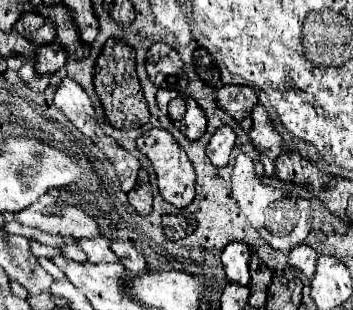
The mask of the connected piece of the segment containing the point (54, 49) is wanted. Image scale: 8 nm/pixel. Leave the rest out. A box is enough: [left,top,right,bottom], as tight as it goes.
[36,40,66,74]

